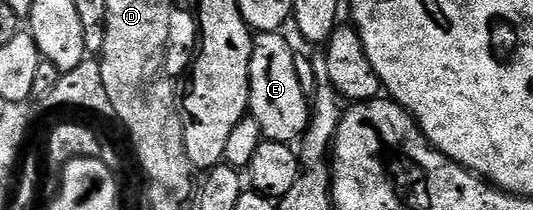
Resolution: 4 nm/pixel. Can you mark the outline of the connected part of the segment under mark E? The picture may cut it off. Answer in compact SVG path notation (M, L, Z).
M260 33L252 40L248 110L251 118L258 121L264 139L292 145L308 127L310 99L294 70L297 52L282 36L280 33Z

